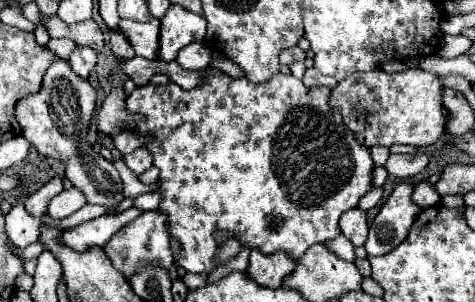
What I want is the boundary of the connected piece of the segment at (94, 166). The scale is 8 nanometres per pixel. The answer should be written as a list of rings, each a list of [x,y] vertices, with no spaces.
[[[58,60],[52,64],[52,68],[48,68],[44,88],[36,96],[24,96],[24,100],[16,104],[16,118],[20,120],[22,136],[26,136],[40,154],[64,162],[64,176],[84,192],[88,204],[118,206],[124,200],[122,178],[114,164],[96,152],[96,148],[86,140],[94,106],[96,90],[90,86],[90,82],[78,78],[66,60]]]

